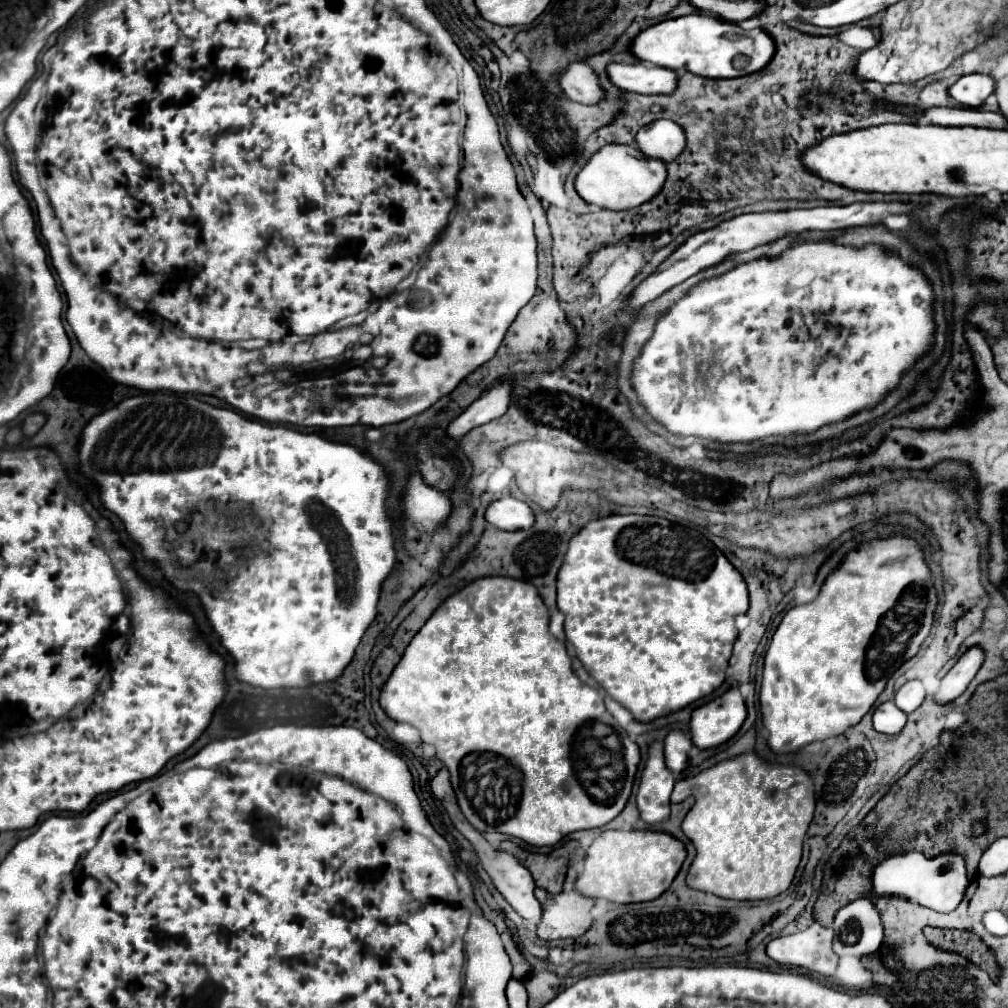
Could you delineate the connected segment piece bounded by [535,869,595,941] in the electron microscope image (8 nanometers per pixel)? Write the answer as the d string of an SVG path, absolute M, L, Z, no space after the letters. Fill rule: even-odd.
M569 869L563 883L563 893L555 897L549 897L545 889L535 889L535 897L543 905L543 919L537 927L539 939L553 941L563 937L579 937L591 927L593 919L589 911L595 905L595 899L579 895L575 891L575 879L577 873Z

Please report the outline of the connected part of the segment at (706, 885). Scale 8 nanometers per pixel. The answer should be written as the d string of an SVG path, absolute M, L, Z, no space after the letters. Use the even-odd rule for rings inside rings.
M745 753L705 769L687 783L695 803L681 829L697 851L687 885L733 901L763 901L787 891L815 811L811 777L799 767L767 763Z

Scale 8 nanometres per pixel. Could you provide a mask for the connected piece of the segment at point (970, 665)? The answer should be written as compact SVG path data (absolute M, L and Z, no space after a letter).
M979 645L969 647L959 657L959 661L953 665L953 669L941 679L939 689L933 693L935 701L937 703L949 703L955 697L959 697L967 689L967 685L971 683L971 679L979 671L979 667L983 665L983 661L985 661L985 651Z

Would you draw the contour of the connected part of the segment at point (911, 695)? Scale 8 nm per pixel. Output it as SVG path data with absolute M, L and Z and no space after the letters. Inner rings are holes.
M907 681L897 693L895 693L895 705L905 711L905 713L911 713L915 711L925 699L925 689L921 685L921 681Z

